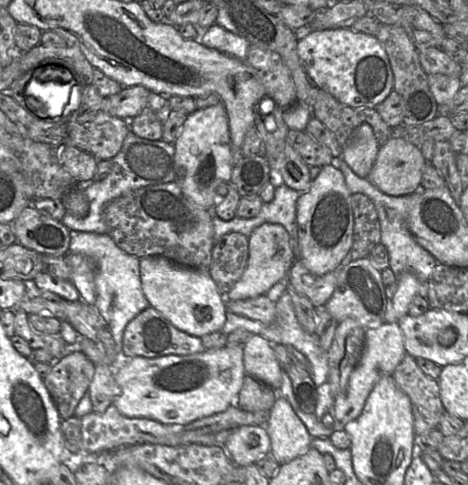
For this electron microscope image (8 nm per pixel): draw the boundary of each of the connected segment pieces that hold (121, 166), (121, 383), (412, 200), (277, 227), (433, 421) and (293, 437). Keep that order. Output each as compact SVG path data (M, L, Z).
M129 131L120 151L111 160L113 167L110 173L100 181L81 183L84 185L84 192L89 201L89 213L85 217L76 217L66 210L62 223L69 230L82 232L94 232L98 234L107 233L107 225L103 217L103 210L111 200L130 191L156 184L163 184L175 181L176 172L174 168L174 145L164 139L149 140L141 138Z
M233 345L191 355L125 358L113 369L119 387L113 404L124 416L149 418L162 424L185 425L225 411L238 395L246 375L243 353L243 345Z
M341 157L333 158L331 165L342 171L345 184L351 194L364 194L373 202L380 223L380 243L388 251L389 268L397 276L397 279L403 272L410 271L421 282L427 283L439 262L416 242L408 228L408 215L417 201L418 191L403 196L390 196L381 192L367 179L358 177Z
M265 223L254 229L248 237L248 246L247 266L239 280L224 295L226 300L244 300L265 295L275 283L287 278L294 262L289 233L280 224Z
M406 353L392 377L411 401L414 433L420 435L439 427L445 409L438 380L424 374L415 359Z
M279 395L268 412L265 427L278 465L305 454L314 439L292 406Z

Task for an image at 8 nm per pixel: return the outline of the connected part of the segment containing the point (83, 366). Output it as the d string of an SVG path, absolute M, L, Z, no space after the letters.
M81 351L71 352L52 363L43 382L61 419L74 416L79 401L88 391L94 372L94 363Z

